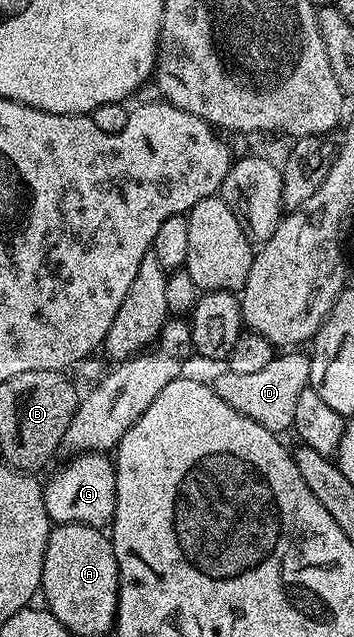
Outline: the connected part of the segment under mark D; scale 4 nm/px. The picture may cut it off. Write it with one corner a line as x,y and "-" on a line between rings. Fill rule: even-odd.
283,351
256,373
237,375
230,371
223,371
216,381
213,381
215,394
233,411
253,419
261,427
265,427
276,435
290,430
295,424
297,415
297,399
301,399
301,391
305,391
311,384
311,359
303,351

